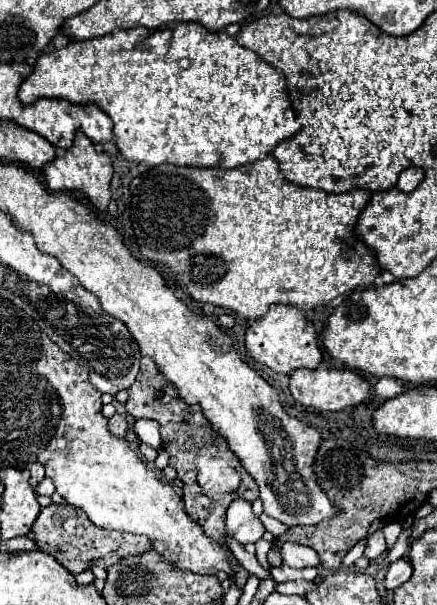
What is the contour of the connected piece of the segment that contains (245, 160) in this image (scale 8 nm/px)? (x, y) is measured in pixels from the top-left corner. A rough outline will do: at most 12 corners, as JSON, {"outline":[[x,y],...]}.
{"outline":[[196,22],[36,58],[120,154],[230,170],[300,128],[284,76]]}

